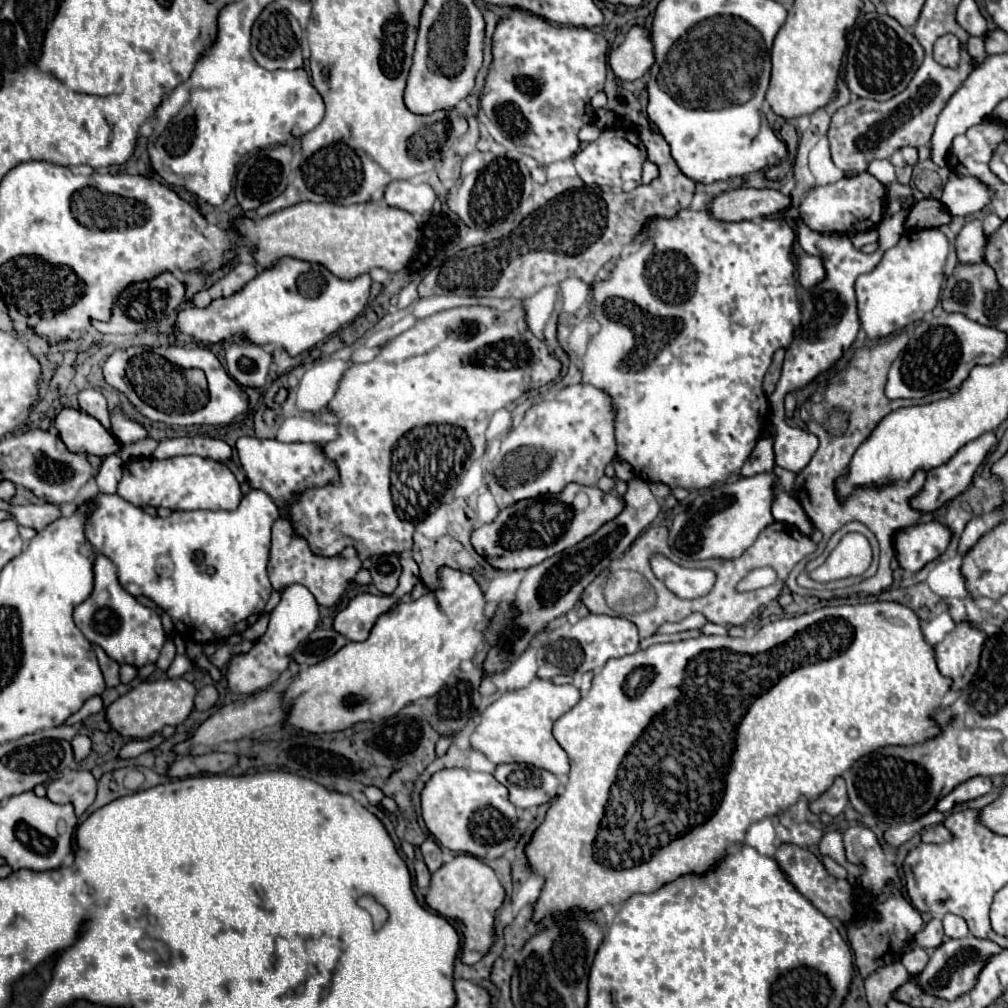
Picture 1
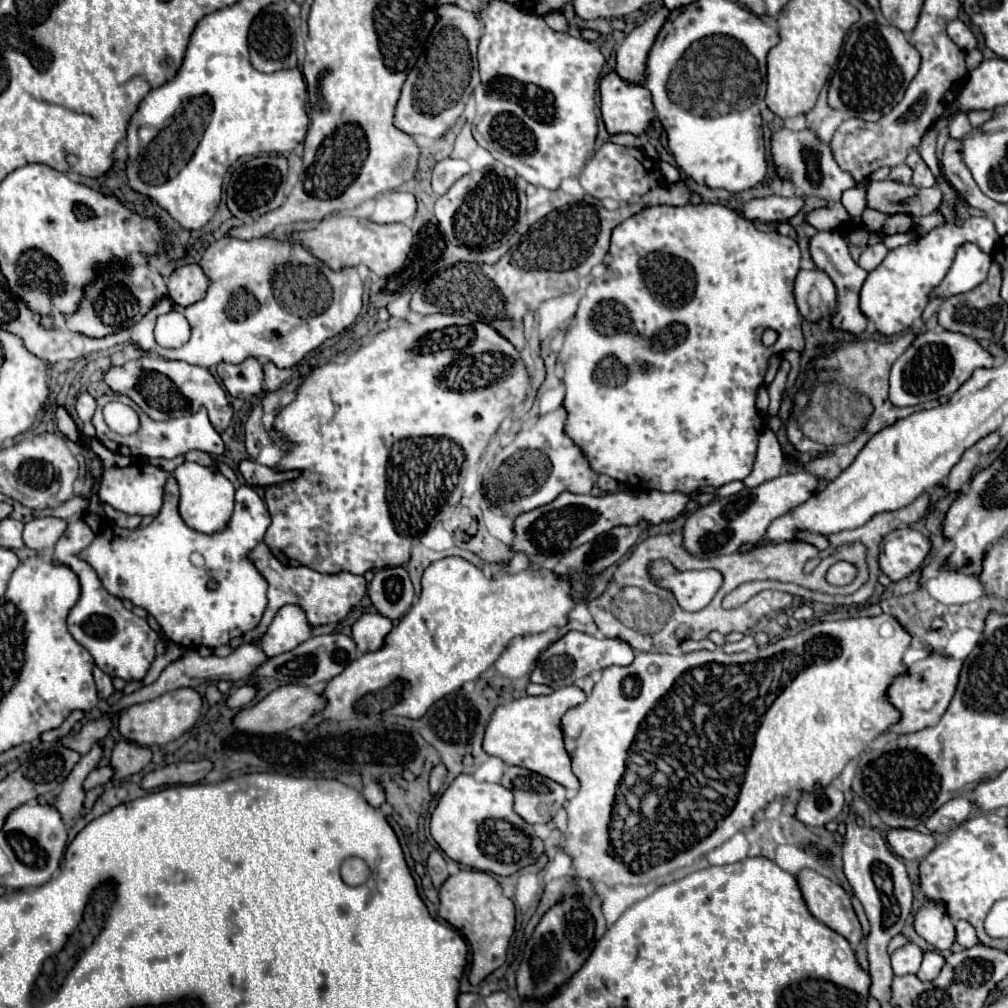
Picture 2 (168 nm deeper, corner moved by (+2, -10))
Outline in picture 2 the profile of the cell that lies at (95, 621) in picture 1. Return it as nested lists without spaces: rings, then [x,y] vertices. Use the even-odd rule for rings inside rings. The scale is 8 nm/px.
[[[77,520],[71,522],[65,530],[65,534],[59,538],[57,546],[55,546],[55,554],[53,558],[61,564],[67,564],[81,582],[81,598],[79,602],[71,608],[69,618],[67,618],[67,626],[71,636],[89,650],[89,654],[93,656],[95,664],[109,676],[119,676],[123,680],[143,680],[151,662],[155,660],[155,644],[157,644],[157,632],[147,624],[147,620],[135,616],[131,610],[127,610],[123,606],[123,602],[115,596],[111,596],[97,572],[79,558],[81,548],[85,548],[87,544],[91,544],[91,540],[95,538],[95,532],[87,526],[85,520]]]

